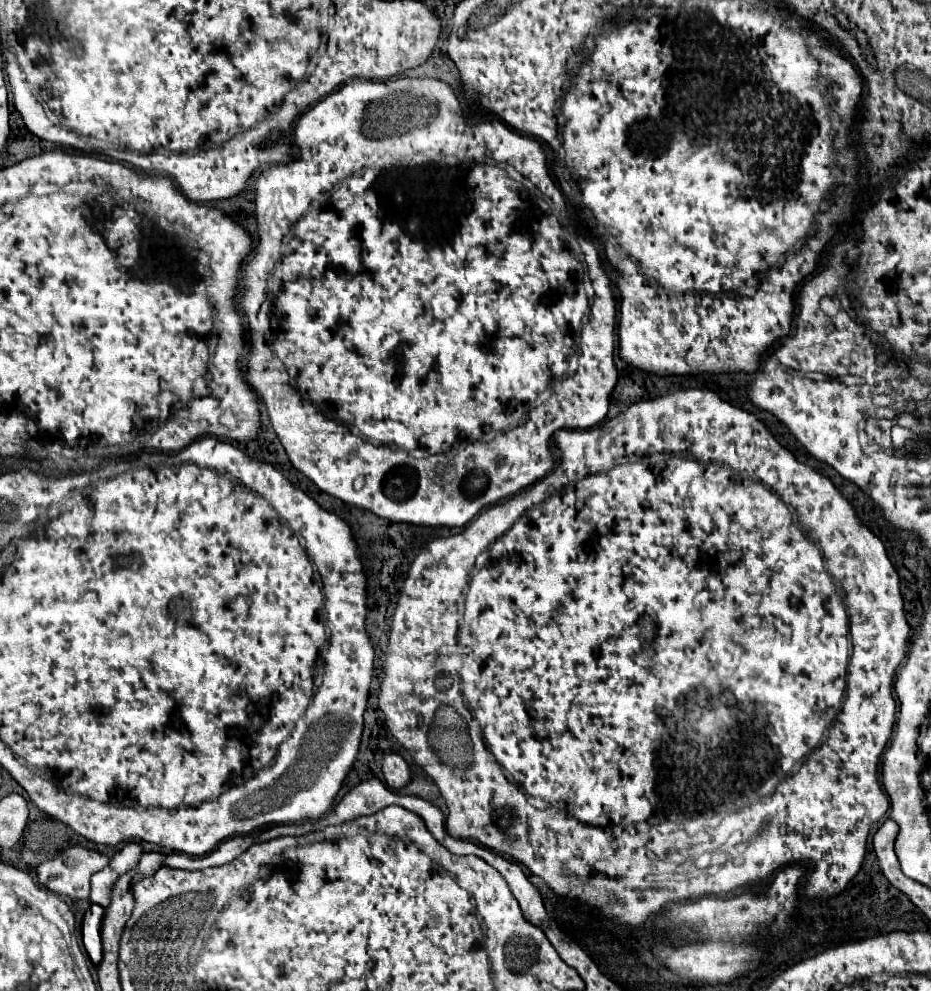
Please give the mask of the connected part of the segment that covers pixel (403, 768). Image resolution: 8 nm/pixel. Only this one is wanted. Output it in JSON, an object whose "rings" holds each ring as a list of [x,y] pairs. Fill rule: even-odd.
{"rings":[[[387,754],[383,758],[383,776],[389,788],[399,790],[411,780],[411,772],[407,762],[399,754]]]}

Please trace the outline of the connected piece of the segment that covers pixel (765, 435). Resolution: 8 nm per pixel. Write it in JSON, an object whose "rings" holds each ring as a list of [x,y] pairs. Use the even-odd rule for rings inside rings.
{"rings":[[[687,388],[687,390],[677,390],[677,392],[673,392],[673,394],[663,394],[663,396],[659,396],[659,398],[653,398],[653,400],[641,400],[641,402],[637,402],[637,404],[633,404],[633,406],[629,406],[629,408],[627,408],[627,412],[623,412],[623,414],[619,414],[619,416],[617,416],[617,418],[611,418],[611,420],[607,420],[607,422],[603,422],[603,424],[601,424],[601,426],[595,426],[595,428],[589,428],[589,430],[581,430],[581,432],[579,432],[579,430],[559,430],[559,432],[557,432],[557,434],[555,434],[555,442],[557,442],[557,446],[559,446],[559,450],[561,450],[561,460],[559,460],[559,464],[557,464],[557,466],[555,466],[555,470],[553,470],[553,472],[551,472],[551,474],[547,474],[547,476],[545,476],[545,478],[541,478],[541,480],[537,480],[537,482],[535,482],[535,484],[531,484],[531,486],[527,486],[527,488],[525,488],[525,490],[523,490],[523,492],[517,492],[517,494],[515,494],[515,496],[513,496],[513,498],[509,498],[509,500],[505,500],[505,502],[499,502],[499,504],[495,504],[495,506],[491,506],[491,508],[489,508],[489,510],[483,510],[483,512],[481,512],[481,514],[479,514],[479,516],[477,516],[477,518],[475,518],[475,520],[473,520],[473,522],[471,522],[471,524],[467,524],[467,528],[465,528],[465,530],[463,530],[463,532],[461,532],[461,534],[455,534],[455,536],[449,536],[449,538],[437,538],[437,540],[433,540],[433,542],[428,542],[428,543],[427,543],[427,546],[425,546],[425,548],[423,548],[423,550],[421,550],[421,552],[419,552],[419,554],[417,554],[417,558],[415,558],[415,560],[413,560],[413,564],[411,564],[411,568],[409,568],[409,574],[407,574],[407,578],[405,578],[405,582],[403,582],[403,588],[401,588],[401,594],[399,594],[399,600],[397,600],[397,604],[396,604],[396,607],[395,607],[395,611],[394,611],[394,614],[393,614],[393,616],[392,616],[392,620],[391,620],[391,634],[389,634],[389,658],[387,658],[387,660],[385,660],[385,666],[383,666],[383,672],[381,672],[381,686],[379,686],[379,694],[377,694],[377,702],[379,702],[379,710],[381,710],[381,712],[383,712],[383,714],[385,714],[385,724],[387,724],[387,728],[389,728],[389,732],[391,732],[391,734],[393,734],[393,736],[395,736],[395,738],[397,738],[397,740],[399,740],[399,742],[401,742],[401,744],[403,744],[403,746],[405,746],[405,748],[407,748],[407,750],[409,750],[409,754],[411,754],[411,756],[413,756],[413,760],[415,760],[415,762],[417,762],[417,764],[419,764],[419,766],[421,766],[421,768],[423,768],[423,770],[425,770],[425,772],[427,772],[427,774],[429,774],[429,776],[431,776],[431,778],[433,778],[433,782],[435,782],[435,784],[437,784],[437,786],[439,786],[439,792],[441,792],[441,796],[443,796],[443,798],[445,798],[445,804],[447,804],[447,810],[449,810],[449,814],[447,814],[447,830],[449,830],[449,834],[451,834],[451,836],[457,836],[457,838],[467,838],[467,840],[469,840],[469,838],[471,838],[471,840],[475,840],[475,842],[479,842],[479,844],[483,844],[483,846],[487,846],[487,848],[491,848],[491,850],[497,850],[497,852],[499,852],[499,854],[503,854],[503,856],[507,856],[507,858],[513,858],[513,860],[517,860],[517,862],[521,862],[521,864],[525,864],[525,866],[527,866],[527,868],[529,868],[529,870],[531,870],[531,872],[533,872],[533,874],[535,874],[535,876],[543,876],[543,874],[541,874],[541,872],[543,872],[543,870],[545,870],[545,882],[547,882],[547,884],[549,884],[549,886],[551,886],[551,888],[553,888],[553,892],[557,892],[557,894],[561,894],[561,896],[563,896],[563,894],[565,894],[565,896],[575,896],[575,898],[577,898],[577,900],[583,900],[583,902],[587,902],[587,904],[591,904],[591,906],[593,906],[593,908],[599,908],[599,910],[601,910],[601,912],[603,912],[603,914],[605,914],[605,916],[607,916],[607,918],[609,918],[609,920],[615,920],[615,922],[621,922],[621,924],[627,924],[627,926],[631,926],[631,928],[645,928],[645,924],[647,924],[647,922],[649,922],[649,920],[651,920],[651,918],[653,918],[653,914],[655,914],[655,916],[661,916],[661,914],[663,914],[663,912],[665,912],[665,908],[667,908],[667,906],[669,906],[669,902],[671,902],[671,904],[673,904],[673,902],[681,902],[681,900],[695,900],[695,898],[699,898],[699,896],[707,896],[707,894],[727,894],[727,892],[733,892],[733,890],[739,890],[739,888],[743,888],[743,890],[745,890],[745,888],[747,888],[747,886],[749,886],[749,888],[757,888],[757,886],[765,886],[765,884],[767,884],[767,882],[769,882],[769,880],[771,880],[771,878],[773,878],[773,874],[775,874],[775,872],[777,872],[777,870],[779,870],[779,868],[785,868],[785,866],[793,866],[793,863],[797,863],[797,862],[801,862],[801,866],[807,866],[807,868],[805,868],[805,876],[803,876],[803,882],[801,882],[801,890],[803,890],[803,896],[805,896],[805,898],[809,898],[809,900],[815,900],[815,898],[817,898],[817,900],[829,900],[829,898],[835,898],[835,896],[839,896],[839,894],[841,894],[841,892],[843,892],[843,890],[845,890],[845,888],[847,888],[847,884],[849,884],[849,882],[851,882],[851,880],[853,880],[853,878],[855,878],[855,876],[857,876],[857,872],[859,872],[859,870],[861,870],[861,864],[863,864],[863,858],[865,858],[865,850],[867,850],[867,836],[869,836],[869,830],[871,830],[871,826],[873,826],[873,824],[875,824],[875,822],[879,822],[879,820],[881,820],[881,818],[883,818],[883,816],[885,816],[885,814],[887,814],[887,810],[889,810],[889,798],[887,798],[887,796],[885,796],[885,792],[883,792],[883,788],[881,788],[881,784],[879,784],[879,756],[881,756],[881,754],[883,754],[883,750],[885,750],[885,746],[887,746],[887,742],[889,742],[889,740],[890,740],[890,738],[891,738],[891,735],[892,735],[892,732],[893,732],[893,727],[894,727],[894,724],[895,724],[895,710],[897,710],[897,702],[895,702],[895,698],[893,698],[893,680],[895,680],[895,670],[897,670],[897,666],[899,666],[899,664],[901,664],[901,660],[903,660],[903,658],[905,658],[905,650],[907,650],[907,638],[909,638],[909,630],[911,630],[911,628],[909,628],[909,624],[907,624],[907,618],[905,618],[905,608],[903,608],[903,596],[901,596],[901,588],[899,588],[899,574],[897,574],[897,570],[895,570],[895,568],[893,568],[893,564],[891,564],[891,560],[889,560],[889,558],[887,558],[887,552],[885,552],[885,546],[883,546],[883,542],[881,542],[881,540],[879,540],[879,538],[877,538],[877,536],[875,536],[875,534],[873,534],[873,532],[871,532],[871,530],[869,530],[869,528],[867,528],[867,526],[865,526],[865,524],[863,524],[863,522],[861,522],[861,518],[859,518],[859,516],[857,516],[857,512],[855,512],[855,508],[853,508],[853,506],[851,506],[851,502],[849,502],[849,500],[847,500],[847,498],[845,498],[845,496],[843,496],[843,494],[839,494],[839,490],[837,490],[837,488],[835,488],[835,484],[833,484],[833,482],[831,482],[831,480],[829,480],[829,478],[827,478],[827,476],[823,476],[823,474],[819,474],[819,472],[817,472],[817,470],[813,470],[813,468],[811,468],[811,466],[807,466],[807,464],[803,464],[803,462],[799,462],[799,460],[797,460],[797,458],[795,458],[795,454],[793,454],[793,452],[789,452],[789,450],[787,450],[787,448],[785,448],[785,446],[781,446],[781,444],[779,444],[779,440],[777,440],[777,438],[775,438],[775,436],[773,436],[773,432],[771,432],[771,430],[769,430],[769,428],[767,428],[767,426],[765,426],[765,424],[763,424],[763,422],[761,422],[761,420],[759,420],[759,418],[755,418],[755,416],[753,416],[753,414],[749,414],[749,412],[745,412],[745,410],[741,410],[741,408],[735,408],[735,406],[731,406],[731,404],[727,404],[727,402],[723,402],[723,400],[721,400],[721,398],[719,398],[719,396],[717,396],[717,394],[715,394],[715,392],[713,392],[713,390],[703,390],[703,388]],[[775,492],[777,492],[777,494],[779,494],[779,496],[781,496],[781,498],[783,498],[783,500],[785,500],[785,502],[787,502],[787,504],[791,504],[791,506],[793,506],[793,508],[795,508],[795,510],[797,510],[797,520],[799,520],[799,524],[801,524],[801,526],[803,526],[803,528],[805,528],[805,530],[807,530],[807,532],[809,532],[809,538],[807,538],[807,536],[805,536],[805,532],[803,532],[803,528],[801,528],[801,526],[799,526],[799,524],[797,524],[797,522],[793,522],[793,520],[791,520],[791,510],[789,510],[789,508],[787,508],[787,504],[785,504],[785,502],[783,502],[783,500],[781,500],[781,498],[779,498],[779,496],[777,496],[777,494],[775,494]],[[761,604],[763,604],[763,608],[765,608],[765,610],[763,610],[763,612],[765,612],[765,618],[769,618],[769,620],[765,620],[765,624],[767,624],[767,626],[765,626],[765,624],[763,624],[763,622],[761,622]],[[829,708],[836,708],[836,709],[837,709],[837,713],[838,713],[838,711],[839,711],[839,712],[841,712],[841,714],[839,714],[839,716],[837,716],[837,722],[835,722],[835,726],[833,726],[833,728],[831,728],[831,730],[829,730],[829,734],[827,734],[827,738],[825,738],[825,740],[823,740],[823,742],[821,742],[821,738],[823,738],[823,732],[825,732],[825,729],[826,729],[826,728],[827,728],[827,727],[828,727],[828,724],[829,724],[829,719],[827,719],[827,718],[825,718],[825,714],[827,714],[827,710],[829,710]],[[802,762],[803,762],[803,764],[801,764],[801,768],[799,768],[799,770],[795,770],[795,772],[793,772],[793,774],[789,774],[789,766],[797,766],[797,764],[799,764],[799,763],[802,763]],[[555,856],[557,856],[557,862],[559,862],[559,864],[565,864],[565,866],[567,866],[567,876],[569,876],[569,878],[573,878],[573,880],[581,880],[581,888],[585,888],[585,892],[579,892],[579,894],[575,894],[575,892],[573,892],[573,894],[571,894],[571,890],[569,890],[569,884],[567,884],[567,888],[565,888],[565,880],[561,880],[561,878],[557,878],[557,868],[555,868]]]}

